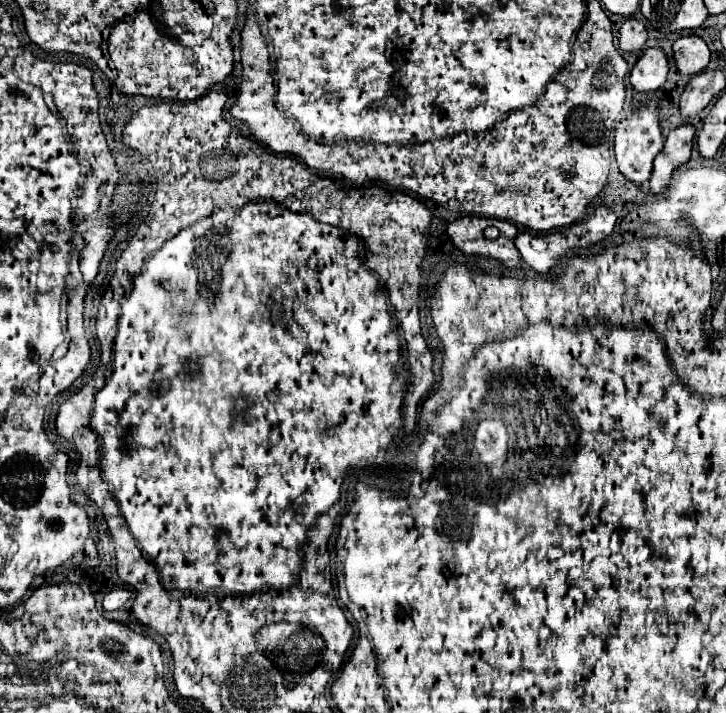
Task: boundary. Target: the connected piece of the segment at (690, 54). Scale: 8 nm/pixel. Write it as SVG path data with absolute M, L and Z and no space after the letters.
M681 36L673 44L673 64L679 76L703 72L709 64L709 48L699 36Z

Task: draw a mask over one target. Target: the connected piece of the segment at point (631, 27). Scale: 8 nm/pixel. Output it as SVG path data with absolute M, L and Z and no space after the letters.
M627 18L623 22L623 26L619 28L619 48L623 52L639 54L643 50L643 46L645 46L645 40L647 40L645 24L635 20L635 18Z

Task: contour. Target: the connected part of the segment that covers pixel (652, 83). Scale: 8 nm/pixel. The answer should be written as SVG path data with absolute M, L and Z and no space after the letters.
M645 48L643 56L631 70L631 86L635 92L655 92L667 78L669 62L659 48Z

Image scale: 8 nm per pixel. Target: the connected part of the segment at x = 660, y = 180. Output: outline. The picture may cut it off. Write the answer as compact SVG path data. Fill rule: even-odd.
M679 126L669 132L665 138L663 150L655 156L653 162L653 176L649 180L651 194L661 194L665 188L669 188L669 178L673 178L673 172L689 162L691 158L691 146L693 146L693 126Z

